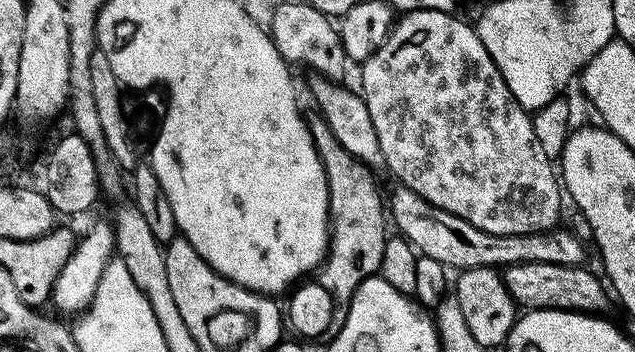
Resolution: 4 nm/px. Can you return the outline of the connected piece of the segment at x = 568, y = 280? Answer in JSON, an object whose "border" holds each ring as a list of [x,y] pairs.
{"border":[[[545,262],[511,264],[508,268],[502,269],[501,275],[509,294],[514,298],[516,305],[523,310],[564,308],[567,312],[603,314],[606,313],[605,310],[611,302],[613,303],[608,285],[602,279],[599,281],[587,266],[574,268],[573,266],[553,266]]]}

